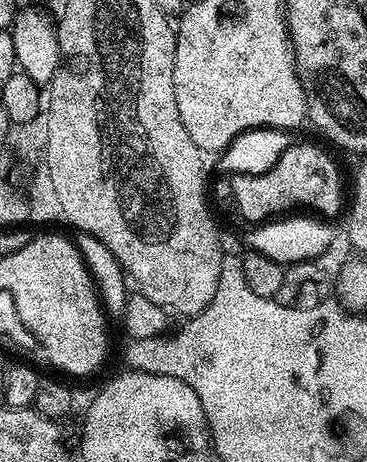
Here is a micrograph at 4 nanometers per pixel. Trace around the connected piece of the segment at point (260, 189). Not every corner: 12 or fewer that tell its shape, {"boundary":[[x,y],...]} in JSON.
{"boundary":[[292,143],[263,174],[231,181],[251,223],[345,209],[335,161]]}

